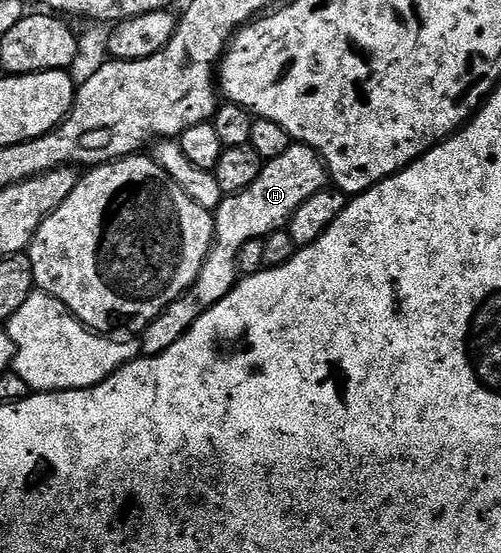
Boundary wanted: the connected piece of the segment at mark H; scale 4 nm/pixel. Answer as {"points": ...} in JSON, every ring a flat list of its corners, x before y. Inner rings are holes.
{"points":[[293,142,290,143,287,154,279,154,279,158,265,161,264,170,259,174,259,178,255,178,255,182,251,182,251,186,247,186,247,190,239,190,235,194,226,196,217,211,213,213,213,241,211,250,203,262,203,270,199,270,199,278,195,278,193,285,179,299,171,302,167,310,158,314,139,333,141,356,158,356,163,354,163,350,171,350,171,346,175,346,175,342,179,342,179,338,183,338,183,334,187,334,187,330,191,330,191,326,195,326,195,322,199,322,199,318,203,318,203,314,211,310,211,306,215,306,220,300,227,298,227,294,231,294,231,290,237,285,239,279,237,270,239,250,243,250,245,243,252,240,264,240,271,233,282,231,295,214,295,210,299,210,299,206,303,206,303,202,311,198,311,194,319,194,319,190,323,190,326,186,327,173,321,156,314,148]]}

